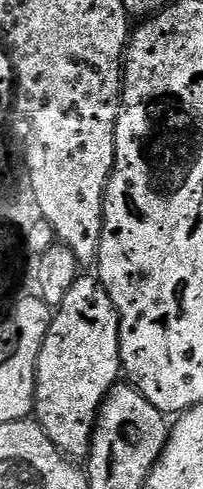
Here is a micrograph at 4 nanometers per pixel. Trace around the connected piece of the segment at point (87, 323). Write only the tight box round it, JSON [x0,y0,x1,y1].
[35,275,122,458]

